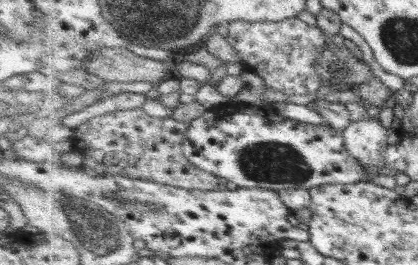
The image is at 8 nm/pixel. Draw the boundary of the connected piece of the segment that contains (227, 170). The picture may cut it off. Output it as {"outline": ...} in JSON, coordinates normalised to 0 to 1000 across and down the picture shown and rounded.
{"outline":[[[555,377],[517,408],[495,415],[486,434],[462,449],[440,528],[440,585],[481,642],[510,649],[514,664],[562,687],[562,709],[639,709],[670,721],[689,709],[732,709],[778,702],[782,694],[844,694],[892,668],[883,642],[861,615],[828,558],[823,494],[785,468],[773,479],[722,464],[691,442],[672,438],[651,392],[593,400],[591,389]]]}

